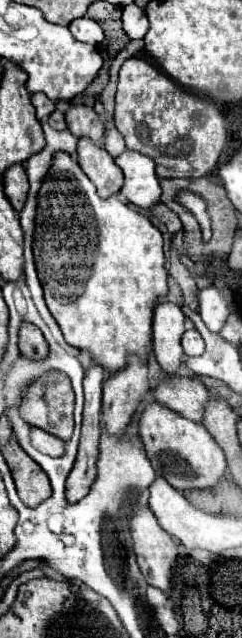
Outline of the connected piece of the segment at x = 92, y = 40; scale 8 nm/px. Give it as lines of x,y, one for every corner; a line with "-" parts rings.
81,17
81,19
75,19
71,25
69,25
73,37
77,37
77,41
81,43
89,43
89,45
99,45
103,41
103,29
99,27
97,21
89,19
89,17

